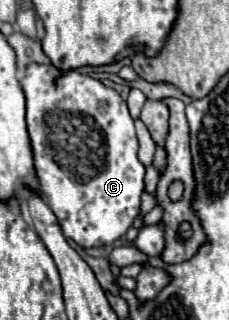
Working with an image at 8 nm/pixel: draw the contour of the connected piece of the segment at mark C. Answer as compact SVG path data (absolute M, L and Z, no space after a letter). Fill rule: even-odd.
M31 63L21 79L21 87L25 93L25 121L29 131L29 141L33 149L33 167L39 179L39 189L45 195L45 201L53 207L65 237L73 239L81 247L103 247L121 239L127 229L133 225L139 215L141 193L143 193L143 177L145 165L137 157L139 141L135 135L133 117L129 115L127 103L121 95L105 87L101 81L83 75L79 71L59 71L53 65ZM65 113L67 123L47 123L51 115Z

